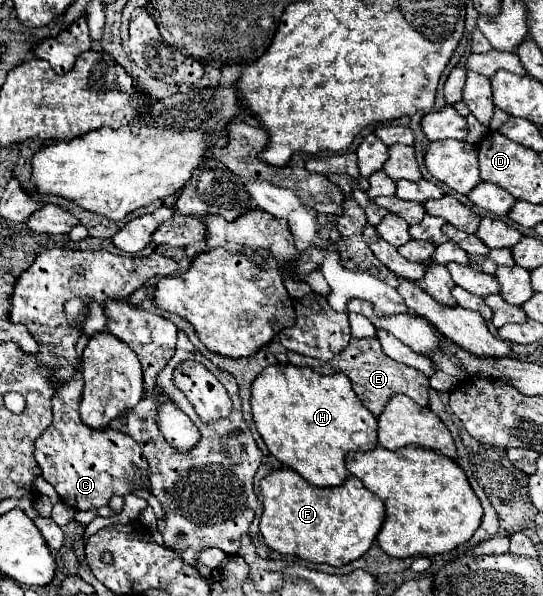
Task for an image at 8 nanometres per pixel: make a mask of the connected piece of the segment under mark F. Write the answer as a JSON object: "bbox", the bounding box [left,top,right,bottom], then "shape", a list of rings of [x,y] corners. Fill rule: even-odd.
{"bbox":[260,468,386,566],"shape":[[[280,468],[260,482],[260,492],[264,498],[264,512],[260,518],[264,544],[278,554],[294,554],[304,560],[324,562],[330,566],[344,566],[368,552],[386,516],[380,498],[368,492],[354,476],[348,476],[342,486],[316,488],[310,486],[296,470]]]}

